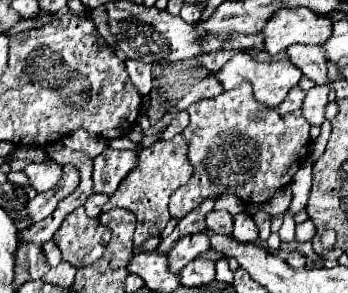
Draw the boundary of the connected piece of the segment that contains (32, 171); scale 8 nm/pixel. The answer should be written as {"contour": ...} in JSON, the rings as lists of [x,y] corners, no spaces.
{"contour":[[[46,161],[46,163],[30,163],[24,167],[24,173],[30,181],[30,185],[38,191],[38,193],[44,193],[44,191],[50,191],[60,175],[62,175],[62,165],[58,163],[52,163],[52,161]]]}

